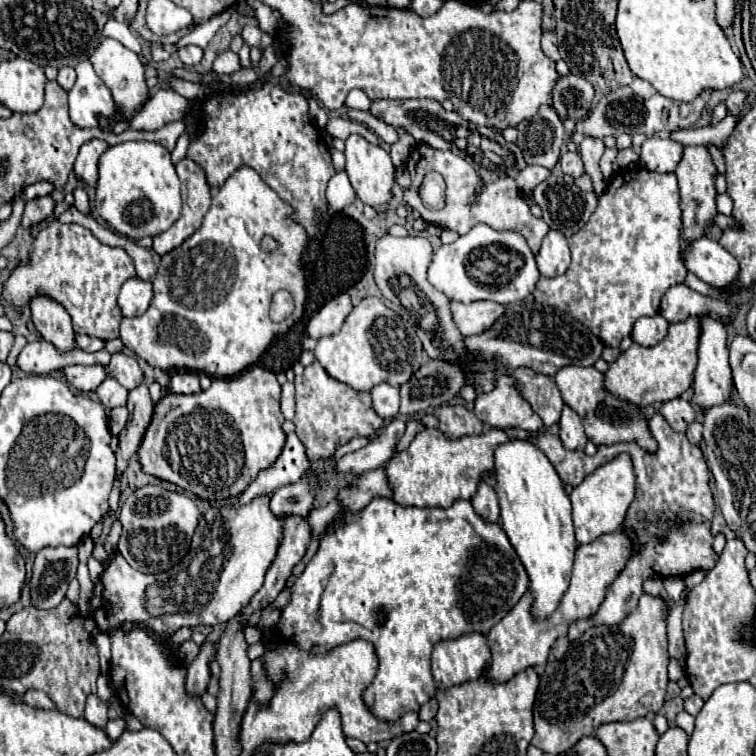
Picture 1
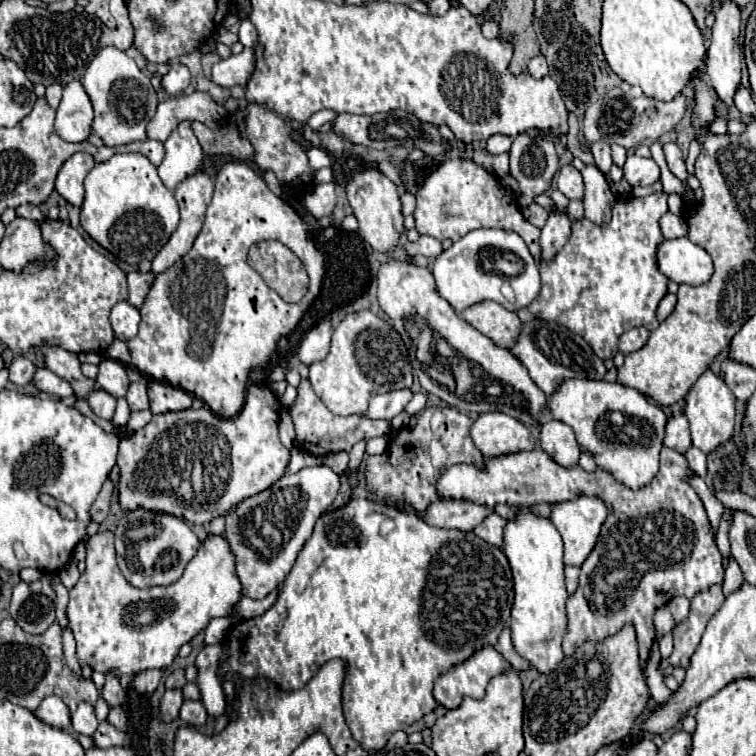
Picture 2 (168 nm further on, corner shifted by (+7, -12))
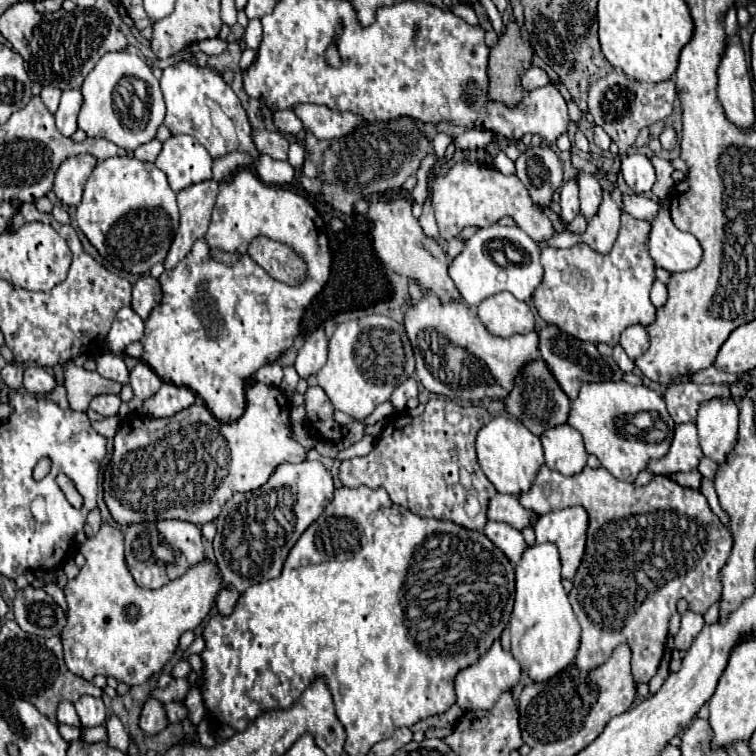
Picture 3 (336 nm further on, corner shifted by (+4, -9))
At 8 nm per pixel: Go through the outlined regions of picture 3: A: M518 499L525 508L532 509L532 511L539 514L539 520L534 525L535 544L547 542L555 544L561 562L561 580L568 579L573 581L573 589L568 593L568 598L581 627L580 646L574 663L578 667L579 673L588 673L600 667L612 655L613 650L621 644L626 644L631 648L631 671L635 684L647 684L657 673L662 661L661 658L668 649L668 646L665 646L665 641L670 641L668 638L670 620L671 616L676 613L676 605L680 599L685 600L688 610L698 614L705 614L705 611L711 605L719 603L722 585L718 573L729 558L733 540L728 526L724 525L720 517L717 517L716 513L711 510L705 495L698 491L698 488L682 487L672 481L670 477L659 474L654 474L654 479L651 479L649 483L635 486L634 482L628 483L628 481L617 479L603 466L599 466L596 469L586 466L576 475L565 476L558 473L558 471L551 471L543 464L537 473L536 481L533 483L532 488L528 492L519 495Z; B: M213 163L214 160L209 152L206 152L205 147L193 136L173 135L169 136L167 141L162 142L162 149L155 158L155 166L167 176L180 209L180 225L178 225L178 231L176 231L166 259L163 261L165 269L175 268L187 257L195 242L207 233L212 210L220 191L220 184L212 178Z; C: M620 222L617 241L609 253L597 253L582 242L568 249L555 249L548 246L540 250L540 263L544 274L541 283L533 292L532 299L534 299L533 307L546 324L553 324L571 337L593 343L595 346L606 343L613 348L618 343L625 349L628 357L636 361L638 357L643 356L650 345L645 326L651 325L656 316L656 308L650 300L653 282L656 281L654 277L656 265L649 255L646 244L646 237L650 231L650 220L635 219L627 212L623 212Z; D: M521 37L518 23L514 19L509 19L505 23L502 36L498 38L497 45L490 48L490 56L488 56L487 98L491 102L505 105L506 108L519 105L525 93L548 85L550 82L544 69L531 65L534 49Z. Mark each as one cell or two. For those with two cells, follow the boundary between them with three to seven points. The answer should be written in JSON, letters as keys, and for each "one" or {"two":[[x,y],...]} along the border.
{"A":{"two":[[539,516],[551,510],[574,505],[582,507],[588,515],[585,545],[572,580]]},"B":{"two":[[211,179],[200,180],[181,188],[175,193]]},"C":{"two":[[644,326],[637,323],[628,326],[619,335],[619,343]]},"D":{"two":[[531,66],[520,77],[520,85],[525,92]]}}

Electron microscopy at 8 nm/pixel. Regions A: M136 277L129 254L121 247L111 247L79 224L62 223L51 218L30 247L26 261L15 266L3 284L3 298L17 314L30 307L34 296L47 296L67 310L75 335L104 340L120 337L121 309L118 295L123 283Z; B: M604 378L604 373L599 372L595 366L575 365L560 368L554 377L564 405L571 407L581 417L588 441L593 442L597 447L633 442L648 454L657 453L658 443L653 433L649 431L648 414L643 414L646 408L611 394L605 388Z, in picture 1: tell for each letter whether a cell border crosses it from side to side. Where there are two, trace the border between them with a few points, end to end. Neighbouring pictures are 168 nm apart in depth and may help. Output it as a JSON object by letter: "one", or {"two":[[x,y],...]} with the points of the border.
{"A":"one","B":"one"}

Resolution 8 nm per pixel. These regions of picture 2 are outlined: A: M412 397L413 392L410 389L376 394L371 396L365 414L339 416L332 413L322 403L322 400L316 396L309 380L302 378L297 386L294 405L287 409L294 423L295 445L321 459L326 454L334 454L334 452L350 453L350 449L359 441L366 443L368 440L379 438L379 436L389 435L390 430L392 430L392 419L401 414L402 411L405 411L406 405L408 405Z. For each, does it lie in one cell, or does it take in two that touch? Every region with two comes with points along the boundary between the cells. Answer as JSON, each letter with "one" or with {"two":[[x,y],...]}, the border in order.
{"A":{"two":[[364,414],[372,419],[385,419],[390,423]]}}

